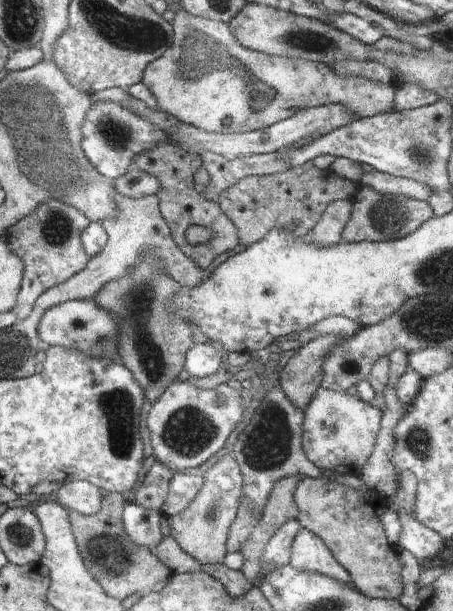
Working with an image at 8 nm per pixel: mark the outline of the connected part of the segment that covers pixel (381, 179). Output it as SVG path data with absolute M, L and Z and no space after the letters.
M374 169L361 174L358 186L370 187L383 195L404 195L423 201L428 201L431 193L431 190L421 182L395 177Z

